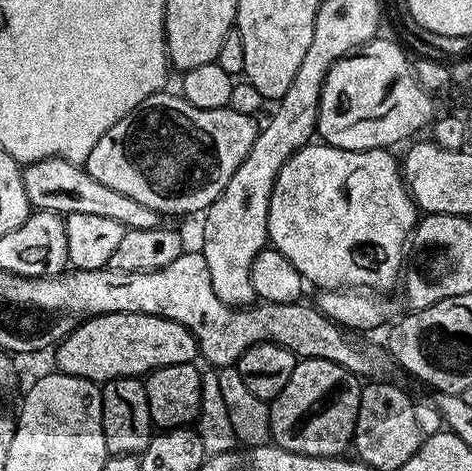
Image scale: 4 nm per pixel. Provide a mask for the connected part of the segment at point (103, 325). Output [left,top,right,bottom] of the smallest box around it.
[56,313,197,385]

